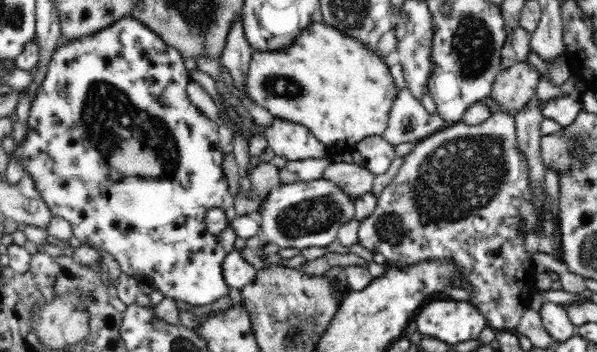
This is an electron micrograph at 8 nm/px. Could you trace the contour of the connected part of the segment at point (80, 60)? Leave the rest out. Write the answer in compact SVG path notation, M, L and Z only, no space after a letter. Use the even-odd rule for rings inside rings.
M129 16L93 34L63 41L51 56L44 82L30 106L26 140L20 154L26 159L25 162L21 162L23 168L27 169L35 179L35 185L51 209L52 216L59 215L67 219L72 226L73 234L82 243L91 247L100 246L114 256L123 273L138 279L147 278L153 287L161 290L164 297L184 300L189 305L203 306L229 294L229 286L221 274L220 262L226 254L236 250L234 242L237 234L233 231L231 222L238 216L233 207L234 197L222 167L224 153L219 147L219 132L217 131L219 122L207 118L190 102L186 92L186 84L190 77L183 67L183 60L178 50L167 46L153 30L139 22L138 19ZM211 208L221 208L227 220L225 228L219 234L209 232L205 225L205 214Z

